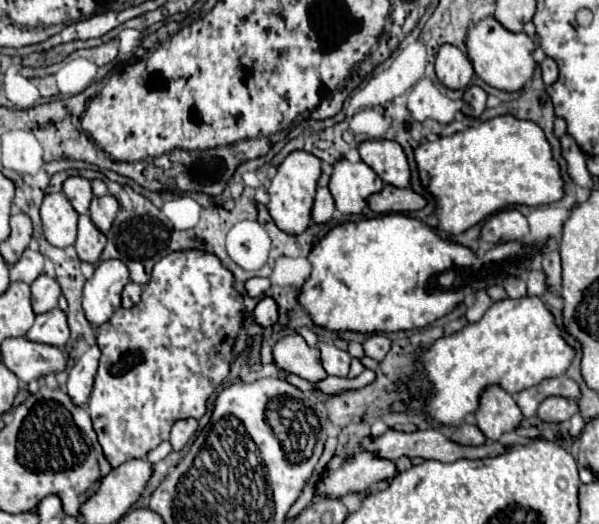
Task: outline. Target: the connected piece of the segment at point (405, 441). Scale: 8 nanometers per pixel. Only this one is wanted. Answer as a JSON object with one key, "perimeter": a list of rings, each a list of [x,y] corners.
{"perimeter":[[[389,429],[387,433],[383,433],[381,437],[377,439],[365,439],[363,441],[363,447],[367,451],[375,451],[379,453],[379,457],[385,457],[385,459],[399,459],[401,455],[407,455],[407,457],[423,457],[423,459],[437,459],[437,461],[443,461],[443,463],[453,463],[457,459],[485,459],[485,457],[497,457],[501,455],[507,445],[495,441],[495,443],[485,443],[481,447],[465,447],[465,445],[459,445],[451,439],[447,439],[443,433],[435,431],[435,429],[425,429],[425,431],[413,431],[413,433],[405,433],[405,431],[395,431],[395,429]]]}

